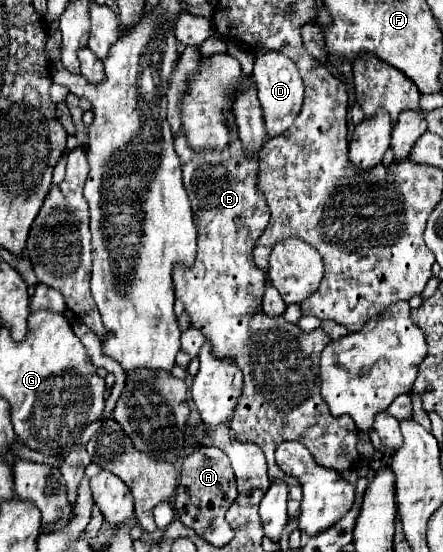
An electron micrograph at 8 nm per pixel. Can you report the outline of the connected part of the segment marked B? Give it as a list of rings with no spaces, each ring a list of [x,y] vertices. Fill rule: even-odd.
[[[233,130],[233,144],[225,148],[225,152],[193,152],[189,144],[185,144],[183,132],[175,136],[175,152],[181,160],[183,184],[189,194],[189,202],[193,208],[193,218],[197,226],[197,258],[193,268],[177,266],[173,270],[175,298],[183,302],[185,312],[189,316],[189,326],[199,330],[209,342],[213,356],[219,360],[231,360],[243,370],[243,394],[237,404],[237,412],[229,422],[231,438],[239,442],[251,442],[261,446],[269,464],[269,480],[285,482],[289,488],[289,520],[295,520],[301,512],[301,486],[293,476],[287,476],[275,464],[275,448],[285,440],[299,440],[309,448],[317,464],[325,468],[333,468],[343,474],[349,468],[357,468],[361,456],[357,452],[357,426],[351,418],[333,418],[327,404],[319,394],[319,356],[325,344],[329,344],[329,336],[315,328],[313,332],[303,332],[295,324],[287,322],[283,316],[267,316],[261,308],[261,296],[265,292],[267,274],[255,266],[253,262],[253,244],[261,236],[263,228],[269,224],[269,206],[265,198],[257,192],[257,160],[245,160],[245,152],[241,152],[241,142],[237,140],[237,130]]]

